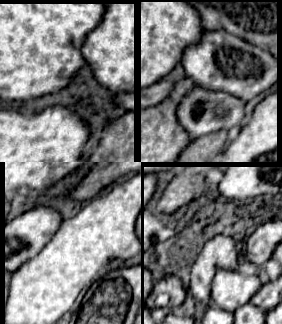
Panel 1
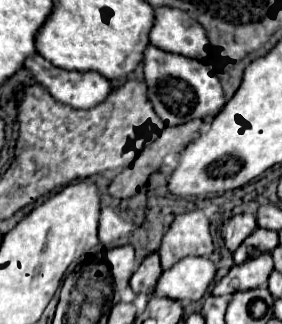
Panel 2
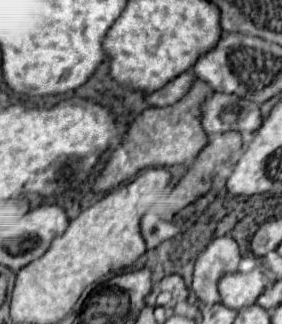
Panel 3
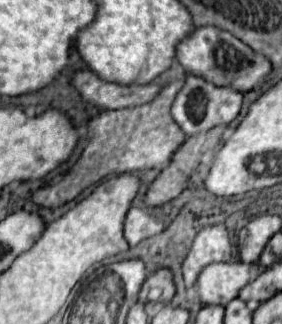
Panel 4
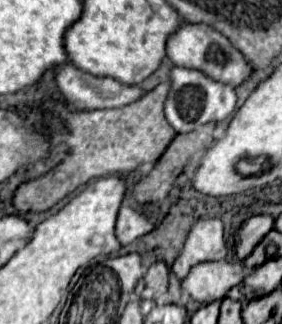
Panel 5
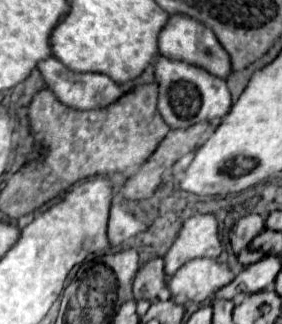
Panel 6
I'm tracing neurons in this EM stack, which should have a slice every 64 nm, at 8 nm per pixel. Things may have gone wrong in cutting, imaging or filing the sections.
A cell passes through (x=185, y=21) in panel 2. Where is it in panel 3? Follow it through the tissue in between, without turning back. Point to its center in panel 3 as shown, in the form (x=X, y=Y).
(x=257, y=71)

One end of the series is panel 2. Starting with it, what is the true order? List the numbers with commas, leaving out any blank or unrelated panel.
2, 6, 5, 4, 1, 3

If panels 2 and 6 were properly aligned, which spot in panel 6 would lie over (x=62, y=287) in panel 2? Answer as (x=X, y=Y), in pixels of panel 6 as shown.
(x=62, y=287)

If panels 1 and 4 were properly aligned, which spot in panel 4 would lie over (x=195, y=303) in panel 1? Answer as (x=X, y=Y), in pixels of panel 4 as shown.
(x=192, y=299)

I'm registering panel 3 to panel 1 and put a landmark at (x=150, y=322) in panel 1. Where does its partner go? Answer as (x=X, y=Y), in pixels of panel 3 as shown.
(x=147, y=318)

